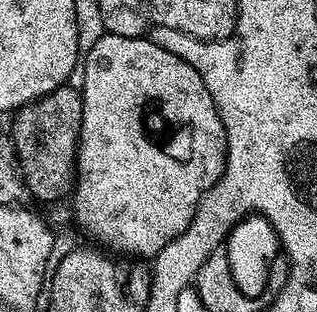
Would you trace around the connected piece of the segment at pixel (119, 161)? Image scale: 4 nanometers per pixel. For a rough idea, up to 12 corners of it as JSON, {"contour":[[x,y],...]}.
{"contour":[[84,53],[73,223],[153,258],[224,174],[204,78]]}

